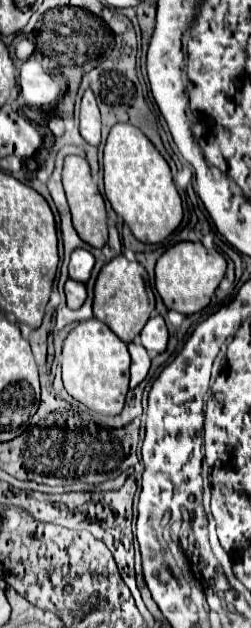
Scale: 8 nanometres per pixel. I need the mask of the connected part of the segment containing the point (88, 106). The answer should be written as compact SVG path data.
M85 90L81 100L81 136L91 146L99 146L101 142L101 116L91 90Z

